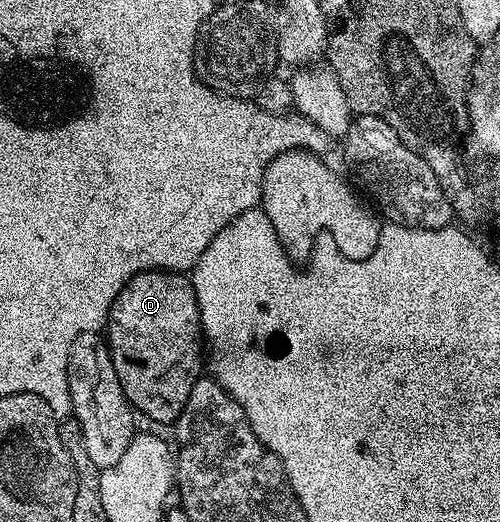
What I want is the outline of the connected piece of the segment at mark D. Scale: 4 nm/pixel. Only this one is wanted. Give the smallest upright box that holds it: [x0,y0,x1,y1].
[107,271,203,424]

